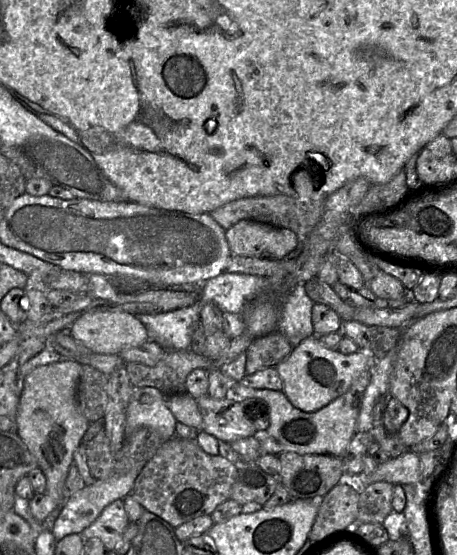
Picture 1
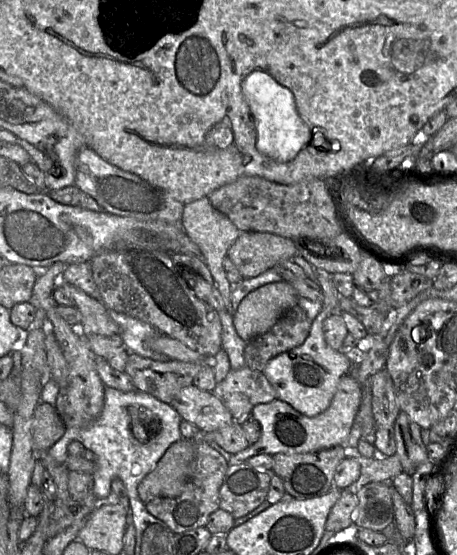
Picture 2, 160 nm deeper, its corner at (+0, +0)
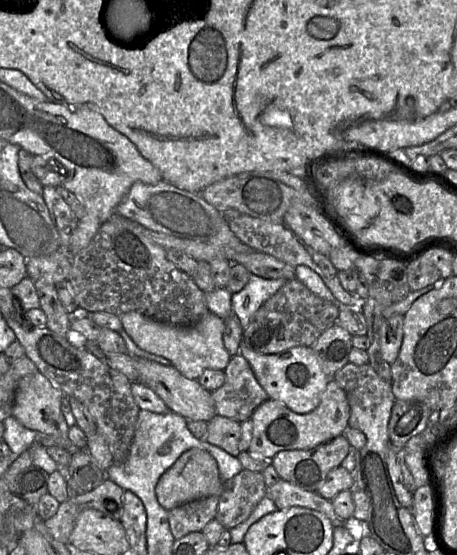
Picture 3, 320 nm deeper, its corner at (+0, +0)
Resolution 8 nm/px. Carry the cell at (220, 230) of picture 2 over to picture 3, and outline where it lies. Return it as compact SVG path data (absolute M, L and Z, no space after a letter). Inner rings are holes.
M242 340L239 354L248 361L269 399L285 404L297 414L310 413L319 405L330 377L324 372L321 360L312 347L297 346L279 354L260 354L249 349Z

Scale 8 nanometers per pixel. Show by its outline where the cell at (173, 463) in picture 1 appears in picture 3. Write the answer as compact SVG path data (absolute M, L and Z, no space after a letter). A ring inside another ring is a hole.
M219 495L188 502L168 511L168 521L174 539L192 532L201 532L205 525L215 519Z

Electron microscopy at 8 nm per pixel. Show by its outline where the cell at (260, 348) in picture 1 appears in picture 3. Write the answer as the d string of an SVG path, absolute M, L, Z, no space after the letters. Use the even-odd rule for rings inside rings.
M294 278L288 280L253 314L243 331L243 341L249 349L260 354L279 354L297 346L312 347L327 328L337 323L338 314L337 303L316 296Z

